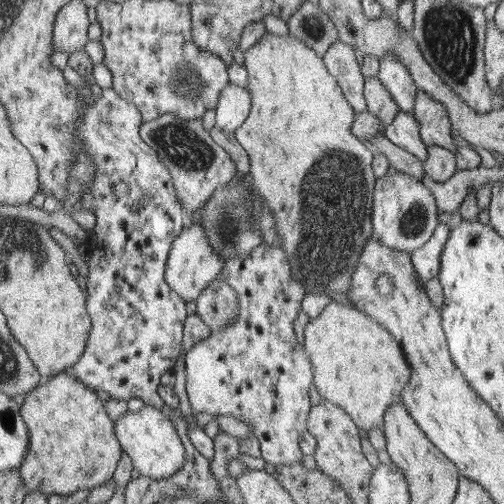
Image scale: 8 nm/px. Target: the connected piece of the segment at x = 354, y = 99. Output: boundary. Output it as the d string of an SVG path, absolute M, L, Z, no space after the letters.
M336 40L323 56L328 72L341 87L343 96L352 105L355 113L368 110L363 96L364 80L360 60L358 51L350 44L344 44L342 40Z

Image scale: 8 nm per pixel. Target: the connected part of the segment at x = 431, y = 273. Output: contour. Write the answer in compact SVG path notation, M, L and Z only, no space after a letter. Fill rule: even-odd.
M451 223L439 224L432 233L432 237L422 247L410 252L412 268L416 270L420 283L425 284L440 273L440 255L450 232Z

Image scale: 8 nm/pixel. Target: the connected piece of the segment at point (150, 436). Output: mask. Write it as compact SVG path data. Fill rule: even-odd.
M144 405L137 412L126 412L115 419L115 436L119 440L120 447L133 463L141 477L148 480L168 480L184 464L184 446L183 440L179 438L174 424L168 415L154 406Z

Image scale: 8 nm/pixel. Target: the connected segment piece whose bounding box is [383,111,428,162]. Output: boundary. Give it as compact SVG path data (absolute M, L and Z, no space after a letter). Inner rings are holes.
M400 111L383 132L396 146L418 157L422 162L428 157L428 146L422 142L418 120L411 111Z

